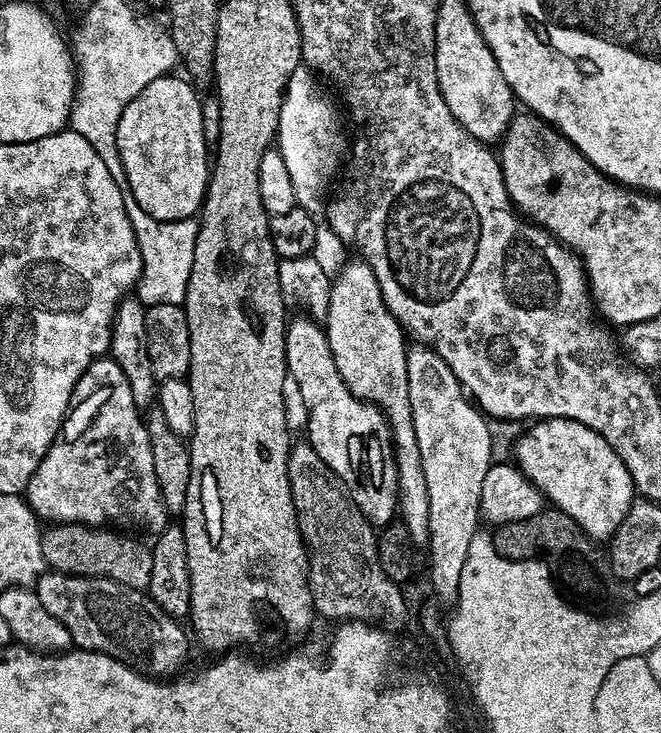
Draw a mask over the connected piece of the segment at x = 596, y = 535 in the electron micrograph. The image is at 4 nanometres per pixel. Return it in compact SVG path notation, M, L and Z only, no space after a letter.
M541 420L529 428L516 444L514 460L519 470L559 511L574 518L591 540L611 541L638 499L625 463L606 438L576 421Z

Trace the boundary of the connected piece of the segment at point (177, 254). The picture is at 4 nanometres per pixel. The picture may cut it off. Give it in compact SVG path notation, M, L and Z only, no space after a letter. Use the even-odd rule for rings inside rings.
M133 198L125 199L126 214L136 232L142 256L140 283L134 292L141 304L148 308L183 306L190 286L190 270L194 270L194 246L198 242L200 221L193 218L172 223L156 221L146 214Z

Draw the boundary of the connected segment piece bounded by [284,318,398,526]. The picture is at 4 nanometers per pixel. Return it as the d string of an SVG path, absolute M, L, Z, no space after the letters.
M303 319L287 325L284 342L291 383L296 383L308 411L307 439L322 462L343 482L344 491L360 507L365 518L373 525L387 526L398 516L398 477L390 470L394 448L388 441L388 419L379 408L358 399L346 382L342 382L327 331L317 321Z

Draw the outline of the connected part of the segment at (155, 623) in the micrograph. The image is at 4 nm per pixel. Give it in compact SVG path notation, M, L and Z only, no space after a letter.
M53 571L41 576L38 591L42 606L70 630L77 649L101 652L153 678L172 678L185 671L189 633L186 628L184 633L183 623L168 616L148 592L130 590L130 586L97 576L67 576Z

